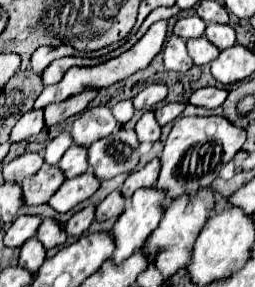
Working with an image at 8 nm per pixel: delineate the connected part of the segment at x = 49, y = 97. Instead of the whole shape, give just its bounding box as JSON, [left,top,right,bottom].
[35,22,167,108]

